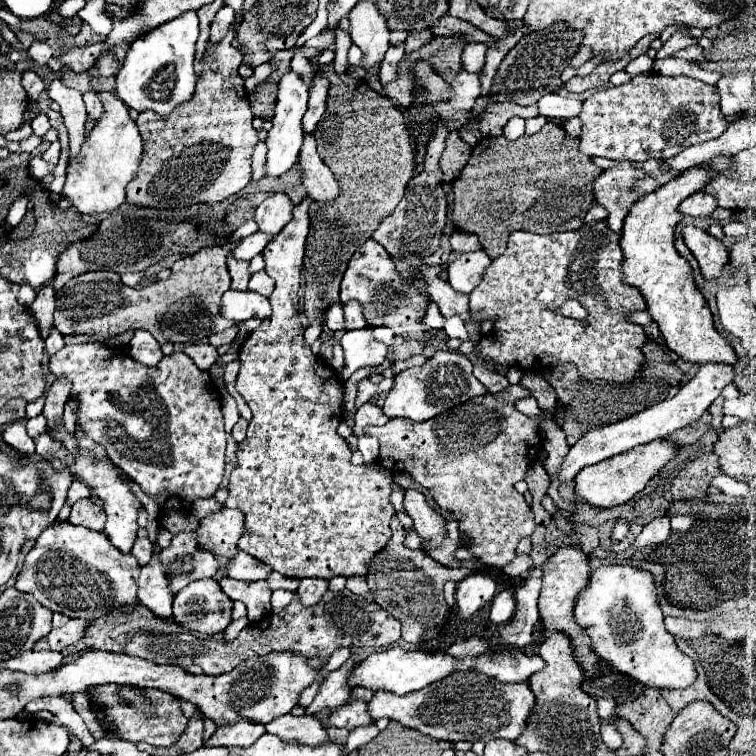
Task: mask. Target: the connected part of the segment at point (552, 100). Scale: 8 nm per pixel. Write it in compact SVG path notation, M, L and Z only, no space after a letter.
M548 93L537 102L539 112L546 118L574 118L582 112L582 102L576 98L566 98L560 94Z

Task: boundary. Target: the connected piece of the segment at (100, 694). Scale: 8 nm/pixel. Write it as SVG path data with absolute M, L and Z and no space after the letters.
M104 684L104 686L96 686L92 690L88 690L92 694L92 700L96 706L102 708L102 712L108 716L106 720L110 720L110 730L114 730L114 734L122 736L128 742L148 742L154 746L172 746L184 732L188 718L182 714L182 708L178 704L178 700L162 690L144 690L142 694L148 696L152 700L152 706L156 710L154 716L146 716L140 710L128 706L120 696L118 696L118 686L116 684Z

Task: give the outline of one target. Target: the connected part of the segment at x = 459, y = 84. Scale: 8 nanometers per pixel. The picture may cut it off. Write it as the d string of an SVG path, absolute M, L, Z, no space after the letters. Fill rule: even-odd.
M462 70L460 74L444 74L442 76L446 80L446 84L452 90L452 98L450 98L450 106L452 110L468 110L474 106L476 98L480 96L480 74L470 74L466 70Z

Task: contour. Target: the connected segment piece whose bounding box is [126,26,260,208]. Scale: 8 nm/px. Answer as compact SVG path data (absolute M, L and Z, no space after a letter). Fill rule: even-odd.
M234 26L230 28L228 36L210 46L202 58L204 74L198 78L194 98L188 104L182 104L172 110L170 116L156 116L154 112L142 112L138 118L138 130L144 140L144 154L140 160L140 170L136 172L134 180L126 188L126 200L136 206L154 206L154 208L184 208L190 204L216 204L222 202L240 190L244 190L252 180L250 158L254 146L260 142L258 132L252 128L252 110L250 100L244 90L244 80L240 80L238 66L242 64L242 52L232 48ZM210 64L218 64L218 72L210 70Z

